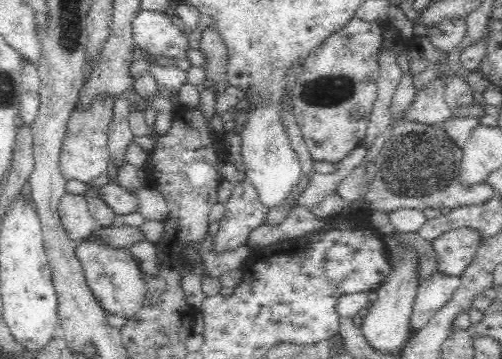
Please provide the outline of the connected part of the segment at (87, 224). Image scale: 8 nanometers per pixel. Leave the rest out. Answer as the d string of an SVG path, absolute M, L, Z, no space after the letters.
M69 192L63 194L57 206L57 212L65 232L74 242L87 238L98 227L97 220L89 212L87 201L81 194Z

